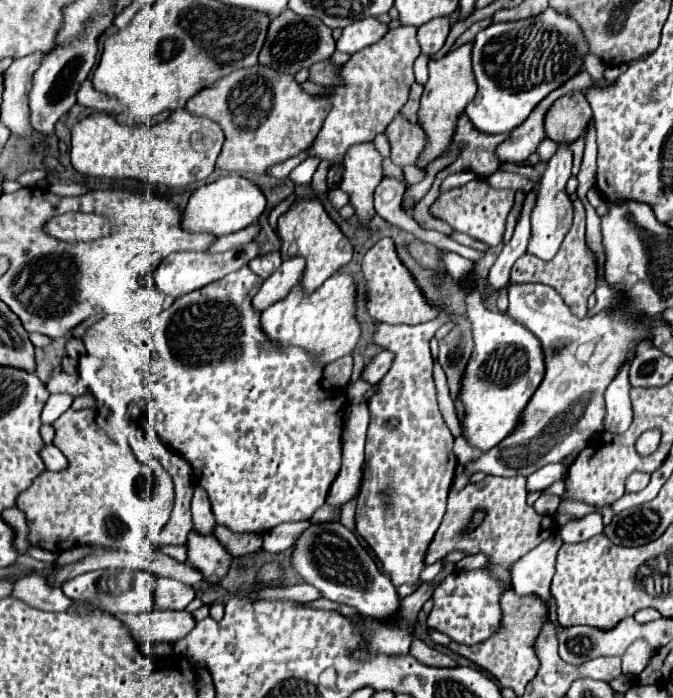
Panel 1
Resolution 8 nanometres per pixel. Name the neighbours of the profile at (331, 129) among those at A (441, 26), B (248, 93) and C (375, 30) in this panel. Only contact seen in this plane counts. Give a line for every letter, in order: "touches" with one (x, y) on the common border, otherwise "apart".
A: touches (418, 41)
B: touches (323, 120)
C: touches (371, 44)

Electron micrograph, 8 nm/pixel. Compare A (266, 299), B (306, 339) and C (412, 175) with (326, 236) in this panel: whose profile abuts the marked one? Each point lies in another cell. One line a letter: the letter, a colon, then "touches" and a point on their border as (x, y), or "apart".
A: touches (304, 260)
B: touches (320, 285)
C: apart

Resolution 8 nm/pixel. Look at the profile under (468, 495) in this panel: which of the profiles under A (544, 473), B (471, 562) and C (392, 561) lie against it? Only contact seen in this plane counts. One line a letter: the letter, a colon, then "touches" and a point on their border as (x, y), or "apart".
A: touches (525, 485)
B: touches (484, 554)
C: touches (437, 528)

